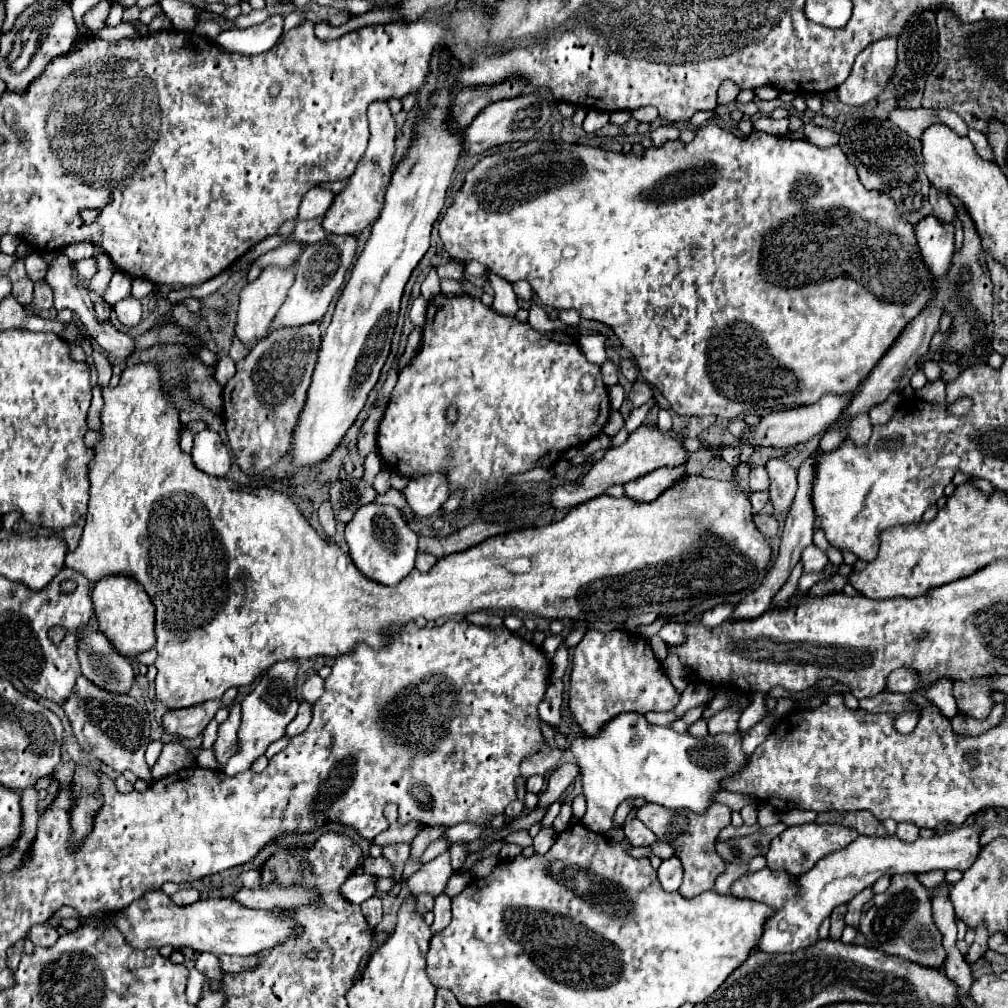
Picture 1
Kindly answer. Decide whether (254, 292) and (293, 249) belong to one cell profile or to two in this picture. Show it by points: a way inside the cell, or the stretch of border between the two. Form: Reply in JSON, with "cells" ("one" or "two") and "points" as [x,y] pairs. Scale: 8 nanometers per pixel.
{"cells":"two","points":[[247,283],[254,282],[269,267],[281,269],[295,268]]}

